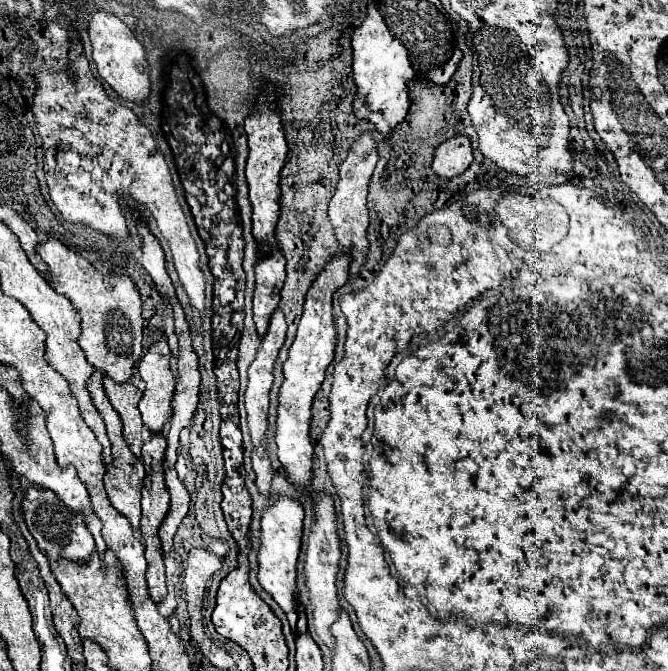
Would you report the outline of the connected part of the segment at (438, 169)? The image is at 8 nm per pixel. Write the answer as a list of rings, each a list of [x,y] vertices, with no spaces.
[[[455,136],[443,142],[435,150],[433,158],[433,172],[437,176],[453,178],[463,174],[473,162],[473,152],[471,152],[471,142],[467,136]]]

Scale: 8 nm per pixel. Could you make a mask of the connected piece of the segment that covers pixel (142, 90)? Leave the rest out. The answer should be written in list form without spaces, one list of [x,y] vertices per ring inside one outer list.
[[[91,10],[87,14],[87,32],[93,48],[93,60],[99,76],[125,100],[141,104],[149,96],[149,74],[143,46],[137,42],[133,32],[113,14],[103,10]]]

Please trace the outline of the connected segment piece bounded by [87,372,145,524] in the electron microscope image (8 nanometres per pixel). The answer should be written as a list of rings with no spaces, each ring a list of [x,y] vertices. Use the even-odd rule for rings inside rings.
[[[95,372],[91,376],[91,382],[89,382],[89,392],[91,392],[91,398],[93,398],[93,404],[97,406],[97,410],[101,412],[103,420],[105,420],[105,426],[107,426],[107,436],[111,440],[111,446],[113,446],[113,466],[107,466],[107,474],[105,474],[105,490],[107,490],[107,496],[113,504],[113,508],[121,508],[125,510],[127,518],[133,520],[133,524],[139,524],[141,520],[141,486],[143,486],[143,478],[145,478],[145,468],[141,464],[139,458],[133,456],[133,452],[129,450],[127,442],[123,440],[121,436],[121,420],[119,420],[119,414],[113,410],[113,406],[107,402],[107,396],[105,396],[105,390],[103,390],[103,374],[101,372]]]

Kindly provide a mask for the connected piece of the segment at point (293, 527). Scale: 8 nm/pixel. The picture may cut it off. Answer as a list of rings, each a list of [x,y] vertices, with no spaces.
[[[281,496],[273,506],[269,506],[261,520],[261,550],[259,550],[259,582],[267,594],[283,608],[287,620],[291,622],[291,630],[295,632],[297,624],[297,558],[301,550],[301,534],[303,534],[303,508],[297,500]]]

